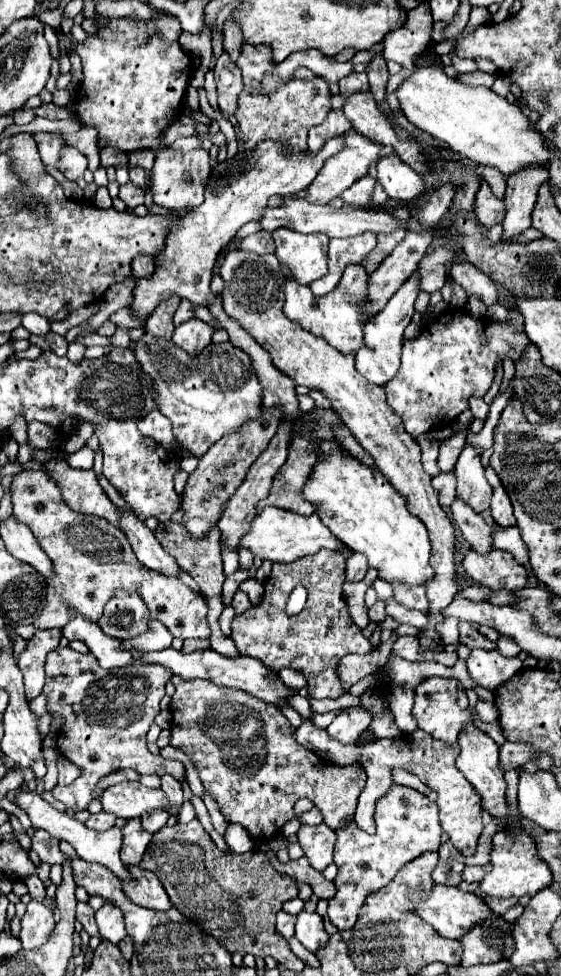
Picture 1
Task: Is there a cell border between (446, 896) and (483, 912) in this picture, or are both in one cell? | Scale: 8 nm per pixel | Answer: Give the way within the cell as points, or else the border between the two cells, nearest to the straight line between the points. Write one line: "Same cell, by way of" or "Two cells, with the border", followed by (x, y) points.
Same cell, by way of (463, 905)

